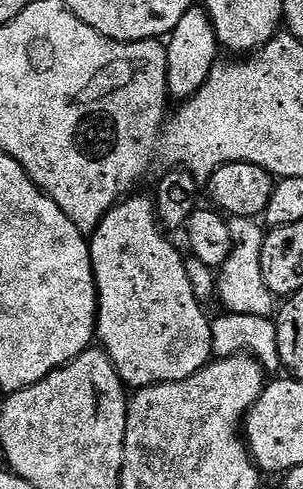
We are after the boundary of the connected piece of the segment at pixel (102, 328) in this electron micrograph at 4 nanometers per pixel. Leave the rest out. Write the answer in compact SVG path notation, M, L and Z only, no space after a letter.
M128 196L119 204L113 206L112 211L100 221L100 226L90 238L90 249L92 251L92 271L96 276L96 297L98 309L96 312L96 338L99 345L110 356L118 376L124 381L125 387L139 388L141 386L153 386L154 384L170 384L178 380L186 380L194 376L199 370L213 361L211 342L211 326L209 316L204 315L201 299L194 296L194 288L190 284L188 275L188 264L185 255L180 255L180 250L171 242L169 235L165 233L160 225L160 219L156 216L156 204L151 197L132 198Z

